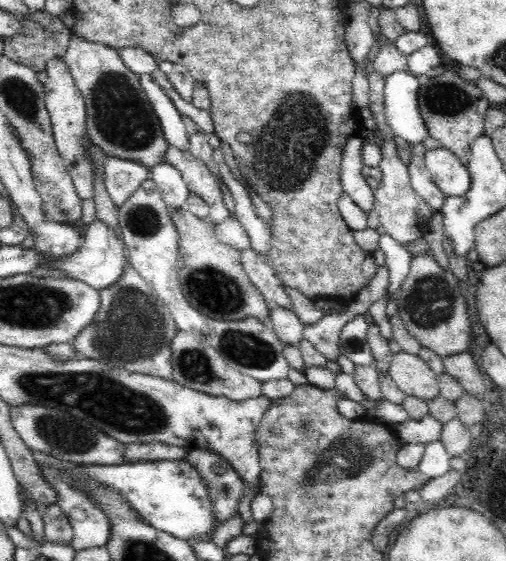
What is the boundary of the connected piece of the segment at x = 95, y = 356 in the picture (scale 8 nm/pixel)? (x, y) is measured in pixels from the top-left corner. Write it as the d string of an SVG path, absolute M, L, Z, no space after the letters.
M126 248L124 255L127 257L124 274L118 278L118 282L99 291L101 305L94 320L83 328L71 343L52 343L40 349L43 349L47 356L53 356L60 361L86 357L106 366L171 381L171 344L177 332L176 323L172 313L156 298L147 282L132 269Z

